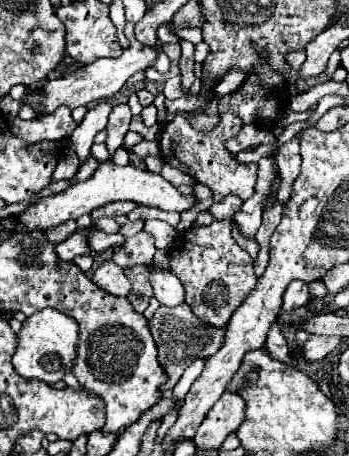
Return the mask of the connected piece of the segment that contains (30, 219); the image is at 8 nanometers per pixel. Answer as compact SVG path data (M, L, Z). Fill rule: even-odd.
M106 160L102 162L96 172L84 180L84 182L78 182L74 186L70 186L68 190L60 192L60 194L54 194L54 196L48 196L44 200L38 200L34 206L30 206L28 210L24 210L22 214L18 214L20 222L26 224L30 230L34 228L42 228L42 230L48 230L52 226L58 226L66 220L76 220L80 218L82 214L88 214L92 212L94 208L100 208L104 204L110 204L110 202L116 202L116 200L134 200L138 204L146 204L146 206L156 206L160 210L176 210L176 212L182 212L182 210L188 210L196 198L190 196L190 198L184 198L168 180L164 180L160 174L152 174L148 170L140 170L140 168L134 168L132 164L126 164L126 166L118 166L114 164L112 160Z

